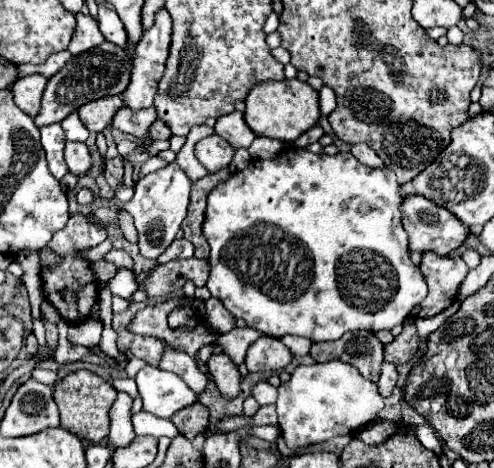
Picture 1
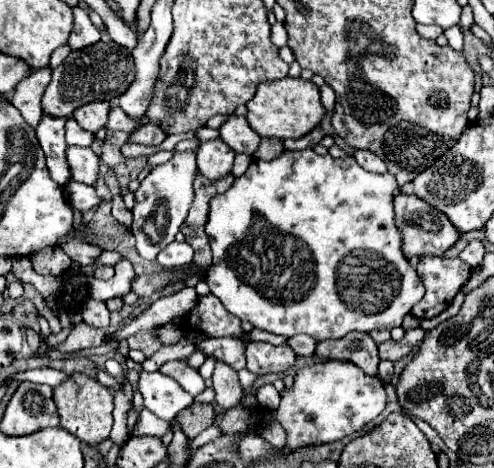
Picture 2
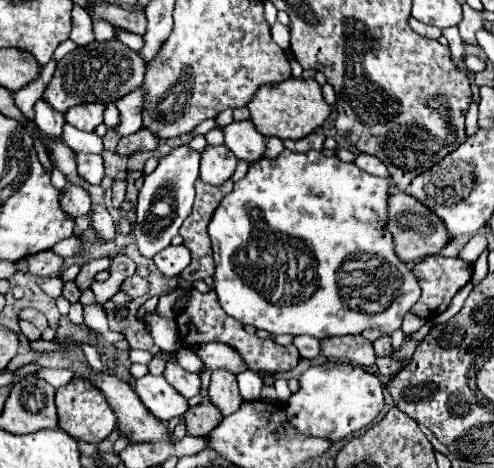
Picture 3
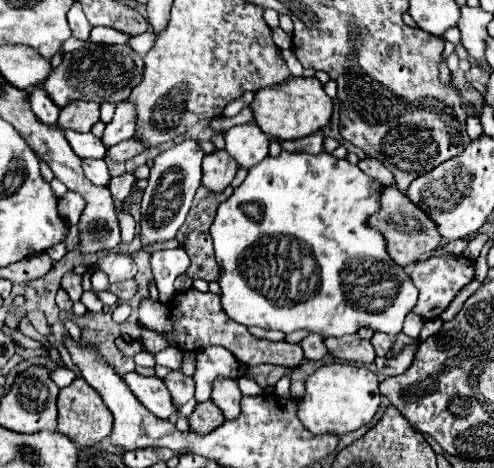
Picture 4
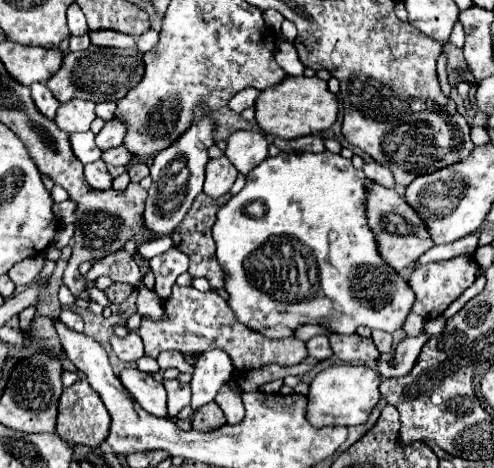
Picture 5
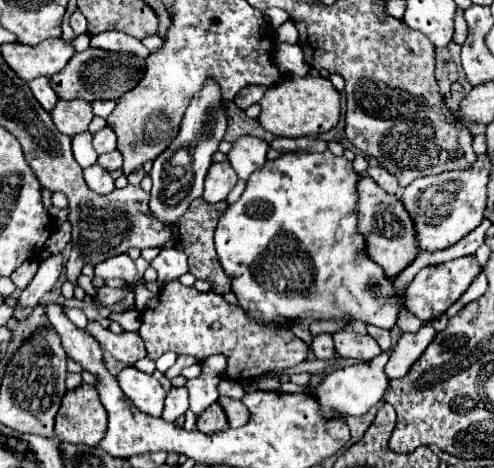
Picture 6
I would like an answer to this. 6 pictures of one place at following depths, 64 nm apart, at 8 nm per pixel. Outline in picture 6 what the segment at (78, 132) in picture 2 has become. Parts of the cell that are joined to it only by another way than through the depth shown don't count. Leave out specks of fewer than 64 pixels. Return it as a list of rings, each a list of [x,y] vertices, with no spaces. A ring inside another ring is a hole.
[[[90,132],[76,134],[76,136],[72,138],[72,152],[74,152],[76,162],[78,162],[82,168],[88,168],[88,166],[96,164],[98,154],[96,154],[94,148],[92,148],[92,134],[90,134]]]

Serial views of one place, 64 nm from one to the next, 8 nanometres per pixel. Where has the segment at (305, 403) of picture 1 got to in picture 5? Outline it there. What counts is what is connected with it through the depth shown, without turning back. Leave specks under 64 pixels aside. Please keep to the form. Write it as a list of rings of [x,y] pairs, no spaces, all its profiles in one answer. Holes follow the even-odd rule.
[[[344,364],[344,366],[332,366],[332,368],[322,370],[310,384],[308,420],[312,420],[314,426],[356,426],[356,424],[364,424],[370,410],[380,400],[380,390],[378,390],[380,382],[382,382],[380,372],[374,370],[374,368],[368,368],[364,364]]]

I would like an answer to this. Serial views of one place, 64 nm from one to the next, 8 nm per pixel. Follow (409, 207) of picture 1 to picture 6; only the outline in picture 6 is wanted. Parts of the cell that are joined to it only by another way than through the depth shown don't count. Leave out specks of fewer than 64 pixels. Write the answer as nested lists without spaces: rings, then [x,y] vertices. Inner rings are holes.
[[[360,176],[356,186],[358,202],[356,202],[356,216],[358,216],[358,232],[364,236],[366,254],[372,262],[376,262],[388,278],[398,276],[416,256],[414,246],[414,224],[408,216],[404,204],[396,198],[380,190],[370,176]]]

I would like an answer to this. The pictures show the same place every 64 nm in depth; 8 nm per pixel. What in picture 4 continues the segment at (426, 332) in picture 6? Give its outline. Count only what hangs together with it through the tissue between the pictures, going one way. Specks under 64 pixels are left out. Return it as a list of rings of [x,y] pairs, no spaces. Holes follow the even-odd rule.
[[[408,344],[400,350],[400,354],[396,354],[390,360],[388,358],[376,358],[378,372],[384,376],[400,376],[402,372],[406,372],[412,366],[416,350],[418,350],[418,344]]]

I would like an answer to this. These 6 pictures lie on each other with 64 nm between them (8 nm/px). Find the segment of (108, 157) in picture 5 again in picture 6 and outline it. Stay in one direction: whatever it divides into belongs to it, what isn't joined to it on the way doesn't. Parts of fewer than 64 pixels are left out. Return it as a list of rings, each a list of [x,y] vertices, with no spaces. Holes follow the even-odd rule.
[[[108,152],[108,154],[104,154],[104,156],[98,156],[98,164],[100,164],[104,170],[108,170],[108,172],[120,170],[120,164],[122,164],[120,152]]]

